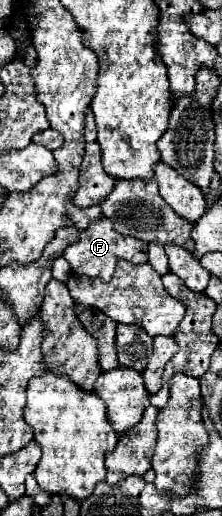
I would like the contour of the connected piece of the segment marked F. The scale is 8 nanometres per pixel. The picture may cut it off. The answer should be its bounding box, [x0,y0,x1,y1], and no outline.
[63,218,147,282]

